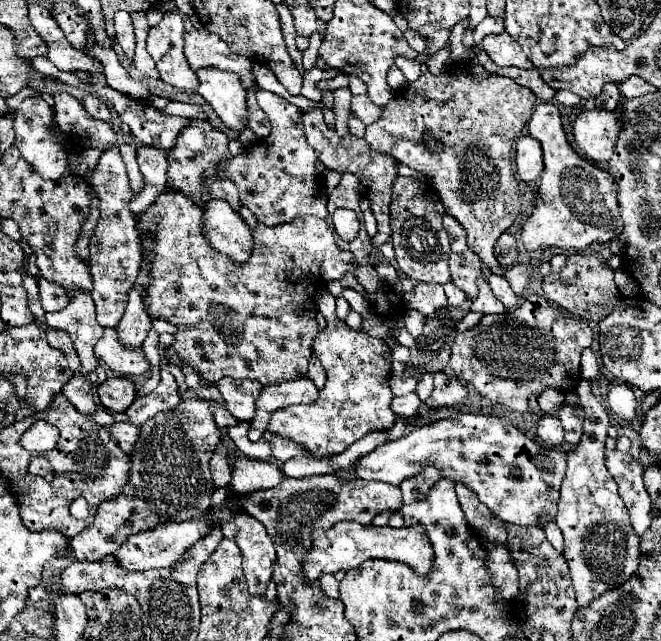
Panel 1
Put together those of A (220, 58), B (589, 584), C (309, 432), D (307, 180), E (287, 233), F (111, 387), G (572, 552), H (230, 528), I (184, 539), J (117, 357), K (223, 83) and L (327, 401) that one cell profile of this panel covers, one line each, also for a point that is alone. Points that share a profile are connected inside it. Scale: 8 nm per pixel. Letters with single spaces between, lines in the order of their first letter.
A
B G
C L
D
E
F
H
I
J
K

